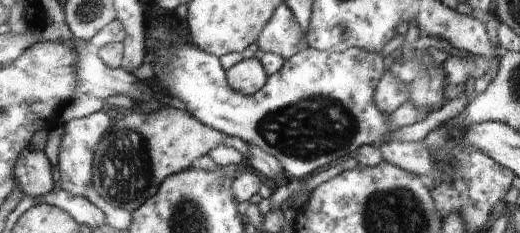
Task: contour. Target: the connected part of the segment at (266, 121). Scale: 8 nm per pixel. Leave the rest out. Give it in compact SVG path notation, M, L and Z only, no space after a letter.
M145 18L145 23L147 25L146 37L148 39L147 61L150 61L156 67L155 79L157 79L158 84L165 88L169 95L177 97L182 101L187 106L187 109L191 111L191 115L201 123L204 123L211 127L211 129L216 129L225 135L239 137L239 139L245 141L249 146L261 148L266 154L271 154L273 157L276 157L281 164L282 171L287 180L294 180L303 177L303 175L309 175L309 173L313 173L313 171L317 171L317 169L321 169L321 167L325 167L325 165L329 165L329 163L333 163L333 161L341 162L343 160L342 157L351 157L361 146L381 144L384 139L387 140L390 137L390 134L394 132L394 129L397 129L388 122L389 114L380 110L375 105L374 101L375 88L378 86L378 81L385 73L385 69L383 68L384 56L379 52L375 53L359 48L346 49L341 53L328 52L327 50L321 51L310 48L304 43L295 55L292 55L288 60L284 61L283 67L281 67L277 73L274 73L267 78L265 85L259 89L257 93L245 95L231 89L226 78L226 70L219 63L218 57L215 57L206 51L199 50L195 44L191 45L185 43L173 32L172 28L167 31L163 25L157 25L157 23L155 23L155 27L153 27L153 25L149 23L148 18Z

